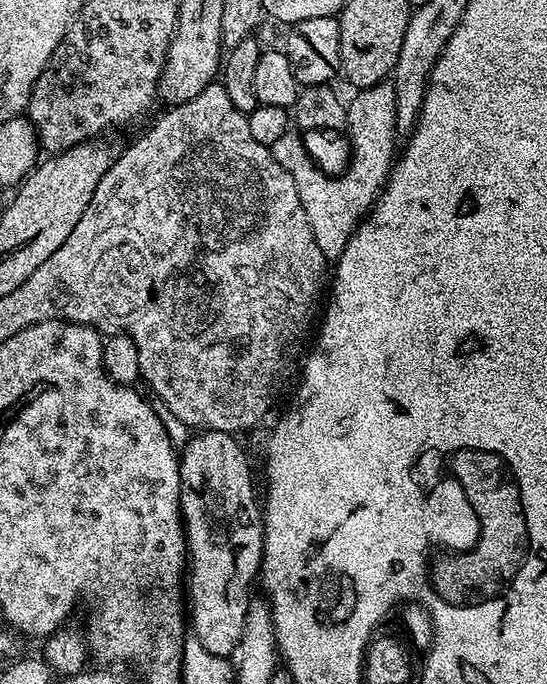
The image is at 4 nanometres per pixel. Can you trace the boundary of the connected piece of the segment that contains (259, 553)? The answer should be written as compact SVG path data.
M197 431L189 435L180 460L180 502L186 539L190 545L190 584L192 580L194 598L190 622L194 624L195 639L202 642L202 646L210 653L225 658L235 653L236 644L244 633L246 610L253 595L252 583L257 583L261 558L264 556L262 506L257 492L254 492L251 466L235 464L235 460L244 456L236 440L239 439L230 432Z

